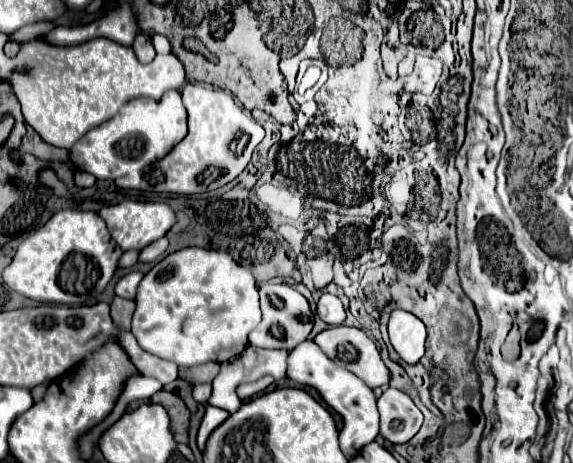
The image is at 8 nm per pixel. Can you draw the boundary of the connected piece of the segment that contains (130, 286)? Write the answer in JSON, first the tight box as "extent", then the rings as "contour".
{"extent":[116,271,144,299],"contour":[[[132,271],[132,273],[124,275],[116,283],[116,295],[124,297],[124,299],[136,299],[136,291],[138,291],[138,285],[140,285],[142,277],[144,277],[144,273],[140,273],[140,271]]]}

